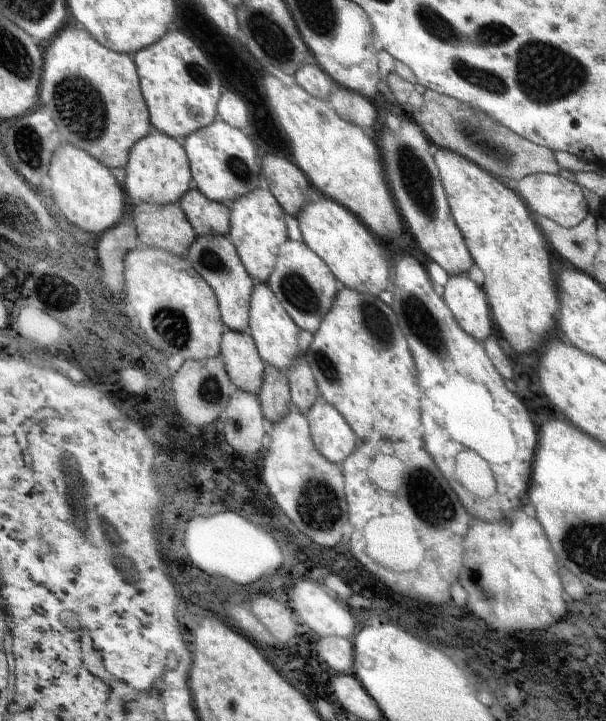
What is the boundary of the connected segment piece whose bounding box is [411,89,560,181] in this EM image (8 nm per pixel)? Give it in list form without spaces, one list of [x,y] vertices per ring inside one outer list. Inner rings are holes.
[[[430,89],[424,90],[422,106],[411,117],[431,143],[456,152],[494,177],[502,176],[519,181],[531,174],[560,174],[560,166],[556,163],[553,150],[518,136],[506,126],[492,120],[488,114],[474,110],[454,97]]]

